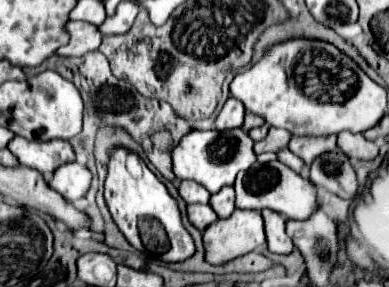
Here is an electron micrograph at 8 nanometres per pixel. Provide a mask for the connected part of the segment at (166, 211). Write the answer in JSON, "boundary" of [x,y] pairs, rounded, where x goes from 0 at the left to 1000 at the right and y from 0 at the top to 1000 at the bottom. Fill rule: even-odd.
{"boundary":[[[303,516],[288,530],[283,571],[278,571],[278,613],[272,613],[272,641],[267,641],[267,683],[272,683],[272,711],[278,732],[293,760],[293,774],[303,780],[308,808],[324,822],[324,836],[360,878],[375,878],[375,857],[365,843],[360,822],[360,774],[365,767],[406,767],[437,836],[437,864],[411,892],[427,913],[473,913],[483,899],[499,892],[504,857],[499,857],[499,829],[488,822],[488,808],[473,794],[468,780],[468,753],[463,753],[463,725],[458,704],[437,683],[432,655],[401,620],[401,606],[370,571],[370,557],[319,516]],[[319,544],[339,544],[329,557],[319,557]]]}

